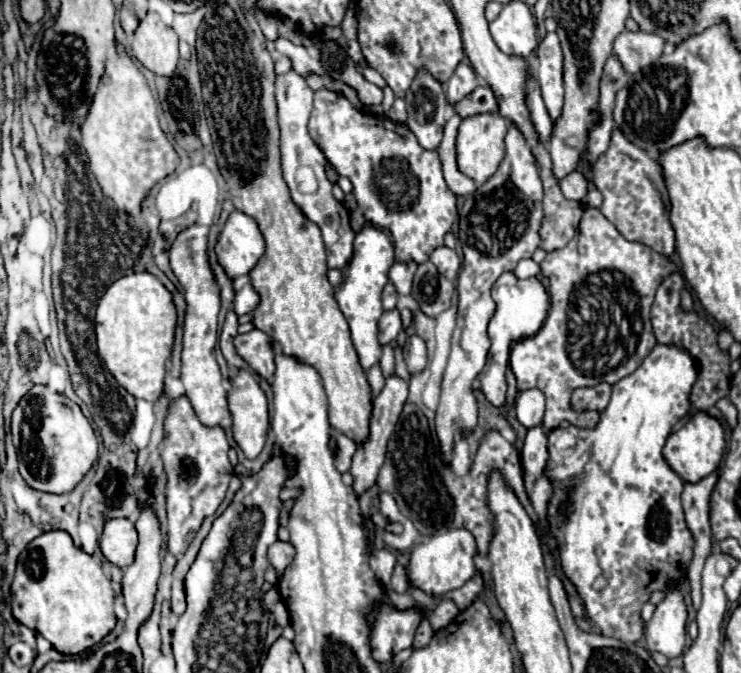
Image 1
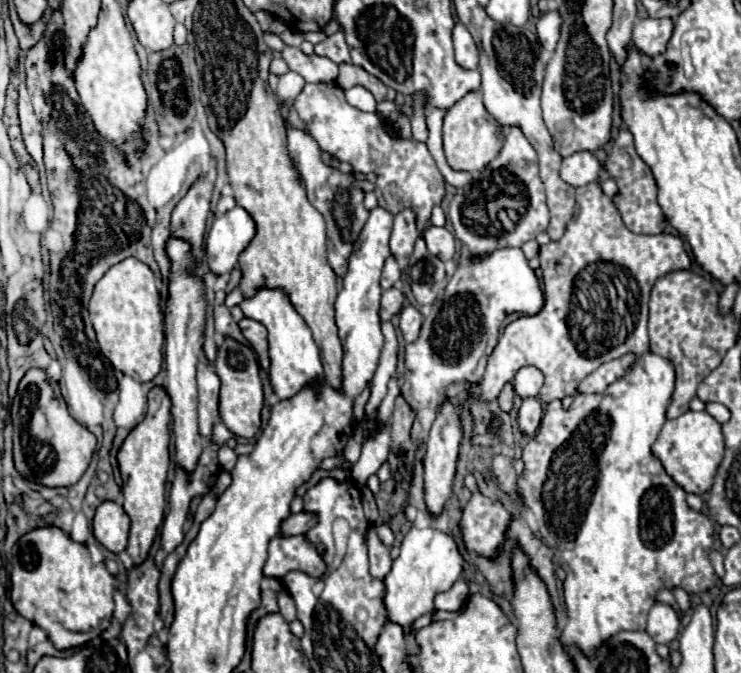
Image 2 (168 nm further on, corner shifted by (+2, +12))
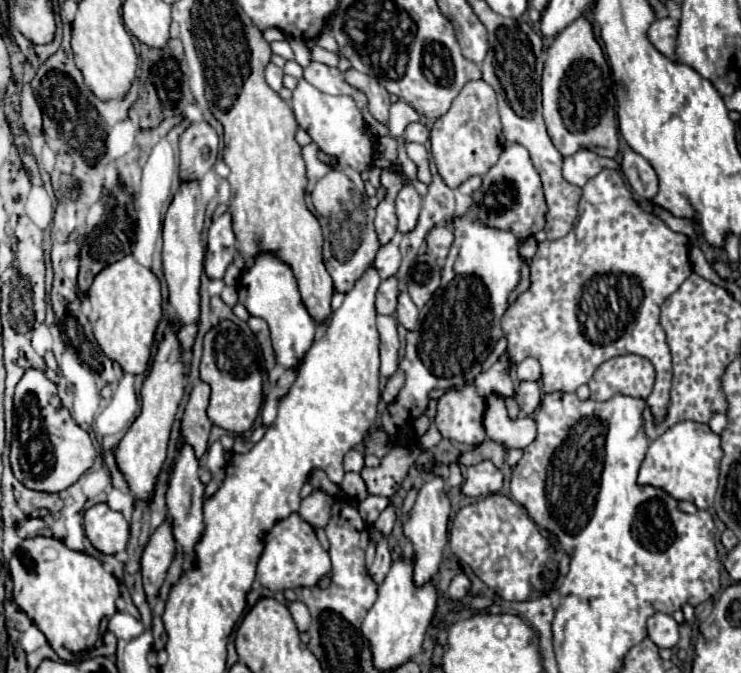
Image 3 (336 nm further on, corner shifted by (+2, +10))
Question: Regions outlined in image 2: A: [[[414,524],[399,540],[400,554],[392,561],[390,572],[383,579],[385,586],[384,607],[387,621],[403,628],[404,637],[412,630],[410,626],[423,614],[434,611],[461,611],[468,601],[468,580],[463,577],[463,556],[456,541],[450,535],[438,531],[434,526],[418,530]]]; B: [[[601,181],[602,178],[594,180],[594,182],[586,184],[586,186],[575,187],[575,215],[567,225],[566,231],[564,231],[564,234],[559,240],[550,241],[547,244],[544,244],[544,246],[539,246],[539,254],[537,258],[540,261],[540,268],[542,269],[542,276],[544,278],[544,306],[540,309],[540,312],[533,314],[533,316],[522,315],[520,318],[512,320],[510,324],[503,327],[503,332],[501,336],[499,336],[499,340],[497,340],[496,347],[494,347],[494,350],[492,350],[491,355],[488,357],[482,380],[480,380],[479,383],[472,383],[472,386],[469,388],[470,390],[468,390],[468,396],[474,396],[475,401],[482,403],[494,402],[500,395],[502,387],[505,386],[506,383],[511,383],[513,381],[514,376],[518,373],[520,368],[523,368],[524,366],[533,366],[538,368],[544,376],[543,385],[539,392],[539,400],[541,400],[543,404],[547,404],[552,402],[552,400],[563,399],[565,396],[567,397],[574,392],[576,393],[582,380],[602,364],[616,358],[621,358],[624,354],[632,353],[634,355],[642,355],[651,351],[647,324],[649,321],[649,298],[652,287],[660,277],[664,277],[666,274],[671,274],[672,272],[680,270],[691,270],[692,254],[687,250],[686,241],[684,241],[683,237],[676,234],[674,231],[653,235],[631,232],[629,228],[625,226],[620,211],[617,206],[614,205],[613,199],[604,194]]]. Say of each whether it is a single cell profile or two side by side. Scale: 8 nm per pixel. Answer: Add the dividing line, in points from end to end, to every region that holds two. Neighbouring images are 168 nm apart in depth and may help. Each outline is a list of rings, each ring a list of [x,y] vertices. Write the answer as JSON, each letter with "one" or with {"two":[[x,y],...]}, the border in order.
{"A":{"two":[[462,577],[458,578],[433,599],[433,611]]},"B":"one"}

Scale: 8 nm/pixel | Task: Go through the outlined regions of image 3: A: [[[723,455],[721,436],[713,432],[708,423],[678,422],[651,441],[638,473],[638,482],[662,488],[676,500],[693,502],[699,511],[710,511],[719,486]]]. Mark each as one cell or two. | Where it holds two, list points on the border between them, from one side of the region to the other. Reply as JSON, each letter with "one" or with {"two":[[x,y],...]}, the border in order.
{"A":"one"}

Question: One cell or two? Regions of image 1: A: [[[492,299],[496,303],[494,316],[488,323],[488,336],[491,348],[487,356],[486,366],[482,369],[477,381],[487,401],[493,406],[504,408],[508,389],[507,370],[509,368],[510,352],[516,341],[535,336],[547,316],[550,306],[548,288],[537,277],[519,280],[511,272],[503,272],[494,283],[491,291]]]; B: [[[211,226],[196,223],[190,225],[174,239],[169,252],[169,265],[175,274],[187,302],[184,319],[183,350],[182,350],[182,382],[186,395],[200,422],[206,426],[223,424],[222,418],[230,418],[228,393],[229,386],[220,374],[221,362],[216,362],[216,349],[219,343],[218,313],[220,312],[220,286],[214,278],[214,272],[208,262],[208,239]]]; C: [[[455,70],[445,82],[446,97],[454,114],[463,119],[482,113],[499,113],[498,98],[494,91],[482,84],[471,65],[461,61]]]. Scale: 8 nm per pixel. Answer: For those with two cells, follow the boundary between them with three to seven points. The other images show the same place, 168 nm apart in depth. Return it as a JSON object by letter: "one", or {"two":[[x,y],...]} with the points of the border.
{"A":"one","B":"one","C":{"two":[[481,84],[466,95],[452,106]]}}

